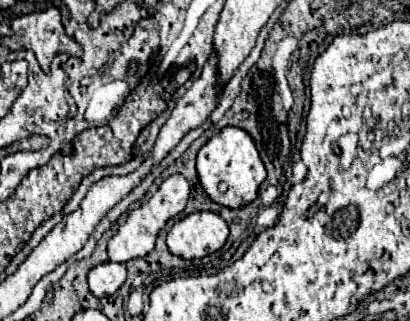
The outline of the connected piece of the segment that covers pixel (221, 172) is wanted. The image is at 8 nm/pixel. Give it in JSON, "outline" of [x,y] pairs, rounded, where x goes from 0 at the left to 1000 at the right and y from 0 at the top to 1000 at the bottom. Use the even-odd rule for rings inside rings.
{"outline":[[[566,389],[537,402],[483,470],[483,514],[478,514],[478,526],[483,526],[488,576],[498,583],[507,614],[517,626],[546,639],[546,645],[561,645],[561,651],[580,651],[580,645],[595,645],[610,626],[620,626],[629,614],[629,583],[649,558],[649,526],[644,526],[644,508],[634,495],[629,464],[624,464],[624,445],[615,439],[615,427],[605,414],[595,414],[595,402],[566,396]],[[541,570],[556,576],[546,607],[537,595]]]}

